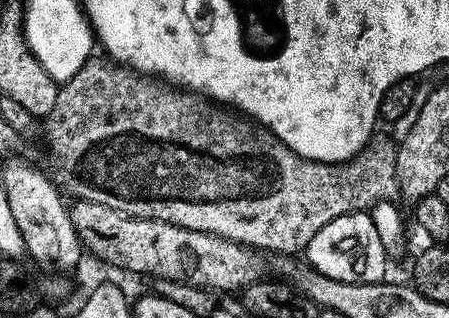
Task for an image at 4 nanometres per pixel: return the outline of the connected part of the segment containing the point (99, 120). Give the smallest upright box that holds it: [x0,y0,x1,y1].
[44,57,399,256]

